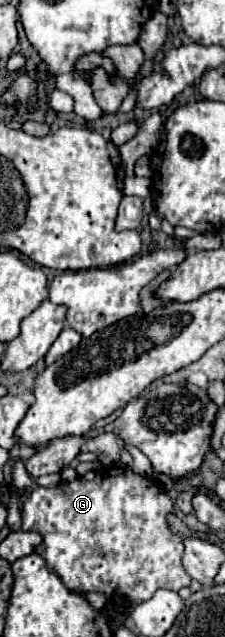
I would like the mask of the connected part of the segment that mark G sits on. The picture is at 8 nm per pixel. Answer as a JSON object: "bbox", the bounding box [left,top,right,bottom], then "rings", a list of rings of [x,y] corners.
{"bbox":[22,468,190,602],"rings":[[[124,468],[98,470],[92,480],[76,478],[72,482],[60,482],[58,486],[32,488],[22,502],[22,530],[32,530],[42,536],[42,544],[36,554],[42,556],[52,572],[76,592],[98,590],[112,596],[118,588],[130,602],[144,602],[156,590],[180,590],[190,584],[190,576],[182,568],[182,540],[168,530],[166,514],[172,512],[172,500],[152,478],[144,478]]]}

